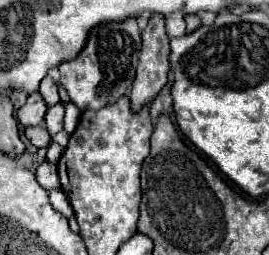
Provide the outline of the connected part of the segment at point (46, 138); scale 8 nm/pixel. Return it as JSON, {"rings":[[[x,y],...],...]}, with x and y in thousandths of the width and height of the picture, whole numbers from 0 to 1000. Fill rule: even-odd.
{"rings":[[[130,490],[93,506],[93,537],[130,569],[130,576],[175,576],[190,561],[190,529],[167,506],[167,490]]]}

